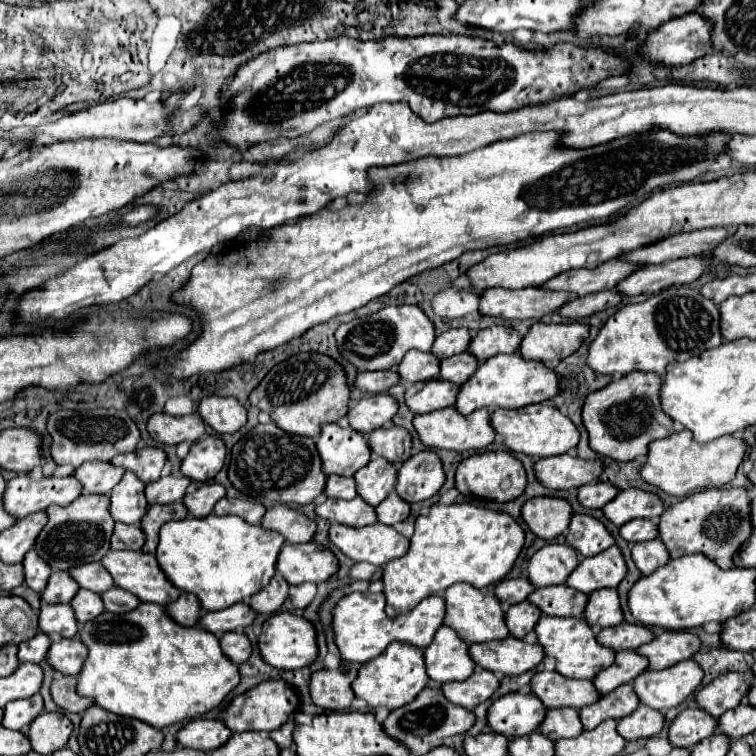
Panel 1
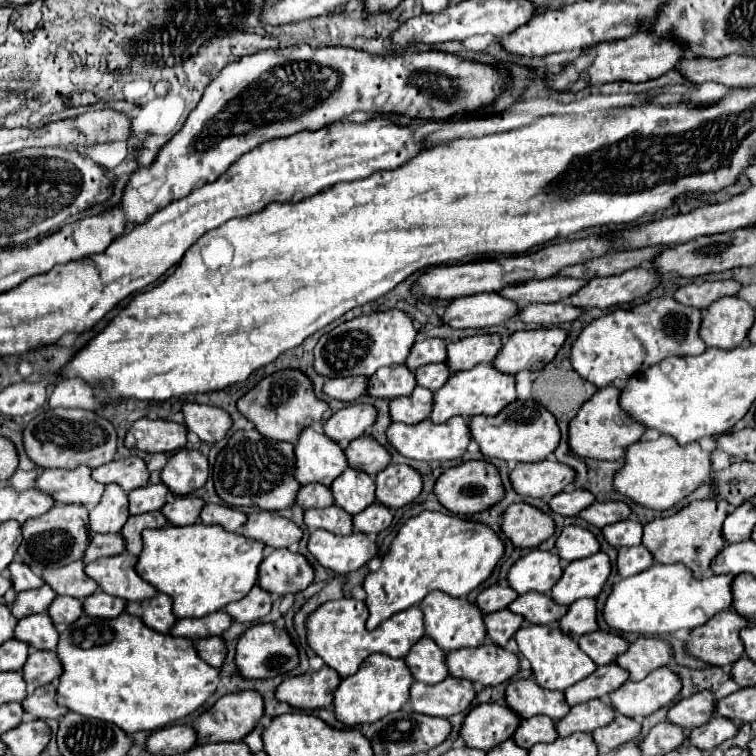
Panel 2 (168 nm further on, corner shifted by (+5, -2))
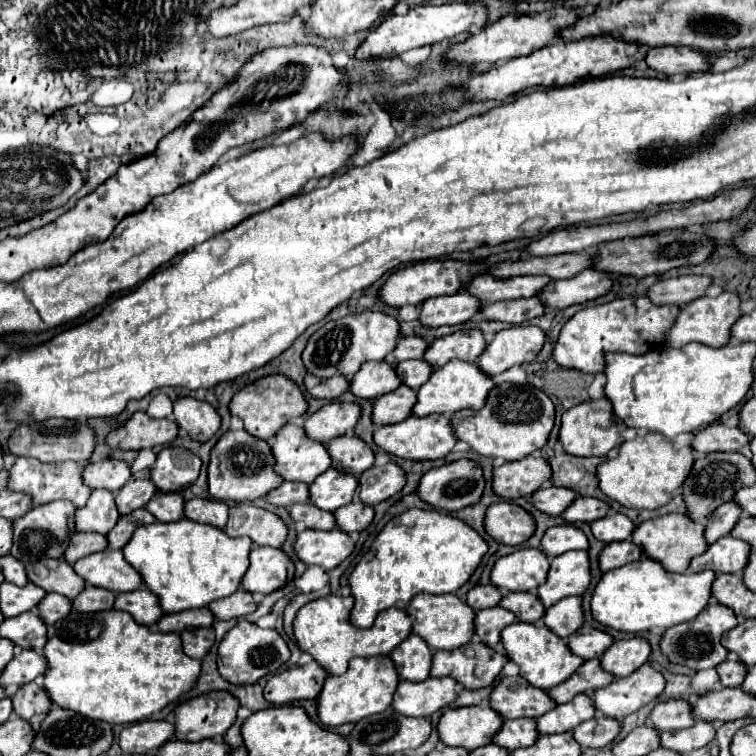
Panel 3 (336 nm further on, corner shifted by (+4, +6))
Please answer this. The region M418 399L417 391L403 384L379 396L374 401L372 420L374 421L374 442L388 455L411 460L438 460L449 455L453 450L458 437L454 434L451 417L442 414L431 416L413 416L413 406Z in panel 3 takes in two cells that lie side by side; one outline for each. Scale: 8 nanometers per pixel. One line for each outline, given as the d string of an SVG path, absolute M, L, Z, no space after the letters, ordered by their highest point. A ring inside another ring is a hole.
M403 383L393 392L379 396L372 409L374 427L396 424L408 418L412 415L417 399L417 391Z
M442 414L423 417L411 415L396 424L375 427L373 437L376 445L388 455L422 461L444 458L459 441L452 429L451 417Z

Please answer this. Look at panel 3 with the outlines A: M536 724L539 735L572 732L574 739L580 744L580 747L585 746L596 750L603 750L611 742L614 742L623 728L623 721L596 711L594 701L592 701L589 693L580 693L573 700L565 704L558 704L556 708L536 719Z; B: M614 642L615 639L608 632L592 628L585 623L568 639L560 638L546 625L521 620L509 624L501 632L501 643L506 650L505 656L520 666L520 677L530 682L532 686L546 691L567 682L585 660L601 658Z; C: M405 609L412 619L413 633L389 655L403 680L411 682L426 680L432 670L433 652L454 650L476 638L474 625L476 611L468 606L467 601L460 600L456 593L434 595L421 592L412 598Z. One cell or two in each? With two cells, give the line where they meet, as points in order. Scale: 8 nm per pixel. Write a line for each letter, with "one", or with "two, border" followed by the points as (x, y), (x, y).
A: two, border (597, 711), (584, 721), (571, 731)
B: two, border (567, 639), (567, 646), (584, 661)
C: two, border (412, 633), (417, 633), (433, 651)

